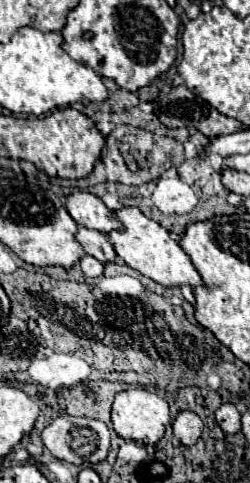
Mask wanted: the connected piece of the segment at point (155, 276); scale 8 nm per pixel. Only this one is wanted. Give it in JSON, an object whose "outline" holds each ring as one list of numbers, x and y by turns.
{"outline":[[125,207,117,211,117,217,121,219,121,223,125,225,125,231,111,231,109,239,117,251,117,255,135,271,139,271,141,275,153,279,155,283,163,285,163,287,181,287,181,285,189,285,189,287,199,287,203,283,201,275,197,273,197,269,193,267,189,255,181,249,181,245,177,241,171,239,169,231,163,229,159,223,147,219,141,211,137,211,137,207]]}

